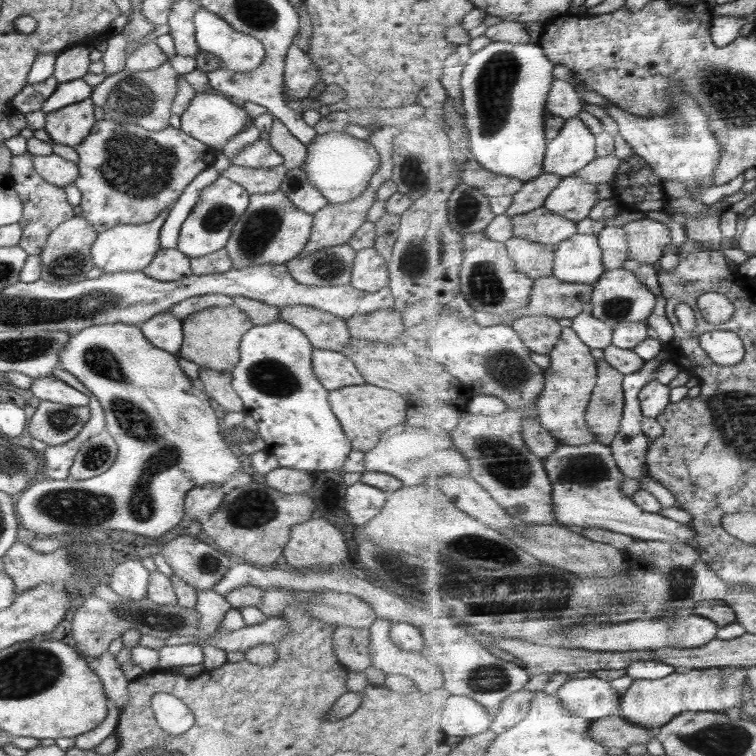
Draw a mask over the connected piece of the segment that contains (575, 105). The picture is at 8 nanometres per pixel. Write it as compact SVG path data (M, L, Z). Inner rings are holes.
M556 79L550 92L549 112L571 119L578 117L584 108L580 92L569 81Z

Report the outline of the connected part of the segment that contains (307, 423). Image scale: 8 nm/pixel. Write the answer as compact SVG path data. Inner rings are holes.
M278 319L264 325L252 325L242 335L239 361L230 372L234 391L242 399L248 415L256 421L266 449L278 459L279 466L309 474L340 470L352 451L350 439L332 413L329 392L318 382L318 378L314 378L312 351L314 347L308 337L289 322Z

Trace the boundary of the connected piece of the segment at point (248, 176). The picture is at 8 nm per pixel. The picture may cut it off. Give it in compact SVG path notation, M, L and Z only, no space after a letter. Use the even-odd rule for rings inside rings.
M230 164L224 172L220 170L220 174L243 186L250 195L269 194L280 188L287 169L283 164L273 168L248 168Z

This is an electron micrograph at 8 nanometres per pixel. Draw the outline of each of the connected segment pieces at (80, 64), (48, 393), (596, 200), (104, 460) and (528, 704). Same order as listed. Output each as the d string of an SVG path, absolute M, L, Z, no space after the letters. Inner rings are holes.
M96 43L78 44L66 48L56 55L56 62L52 76L58 82L81 80L88 71L91 64L90 51L95 48Z
M54 375L43 376L32 381L30 385L34 396L40 400L47 400L66 404L67 406L87 406L88 395L68 385Z
M573 175L564 178L564 182L554 190L545 207L572 221L582 222L591 218L596 206L603 202L599 194L598 184L591 184L581 176Z
M102 431L78 450L69 470L70 478L84 480L101 475L114 464L117 452L114 437L108 431Z
M523 689L510 698L506 698L501 713L495 716L491 729L500 735L508 732L514 726L520 725L530 714L536 695L538 695L536 691Z

